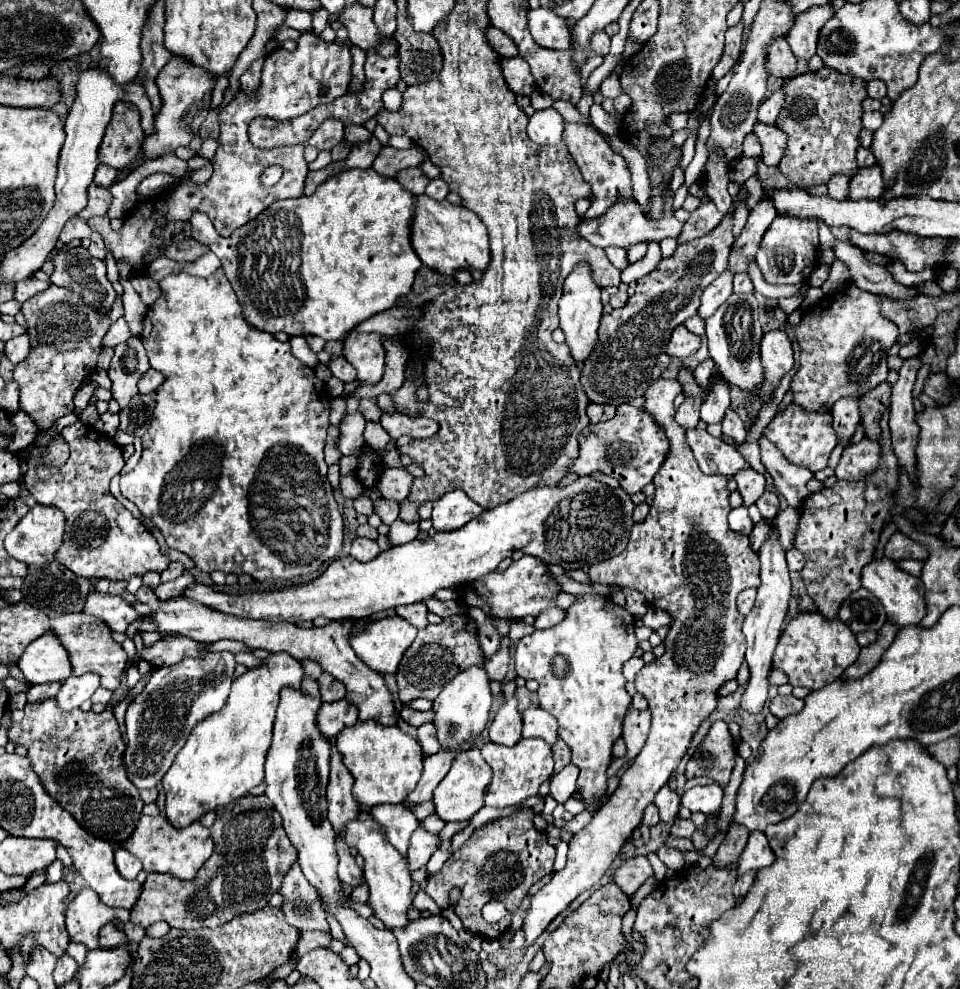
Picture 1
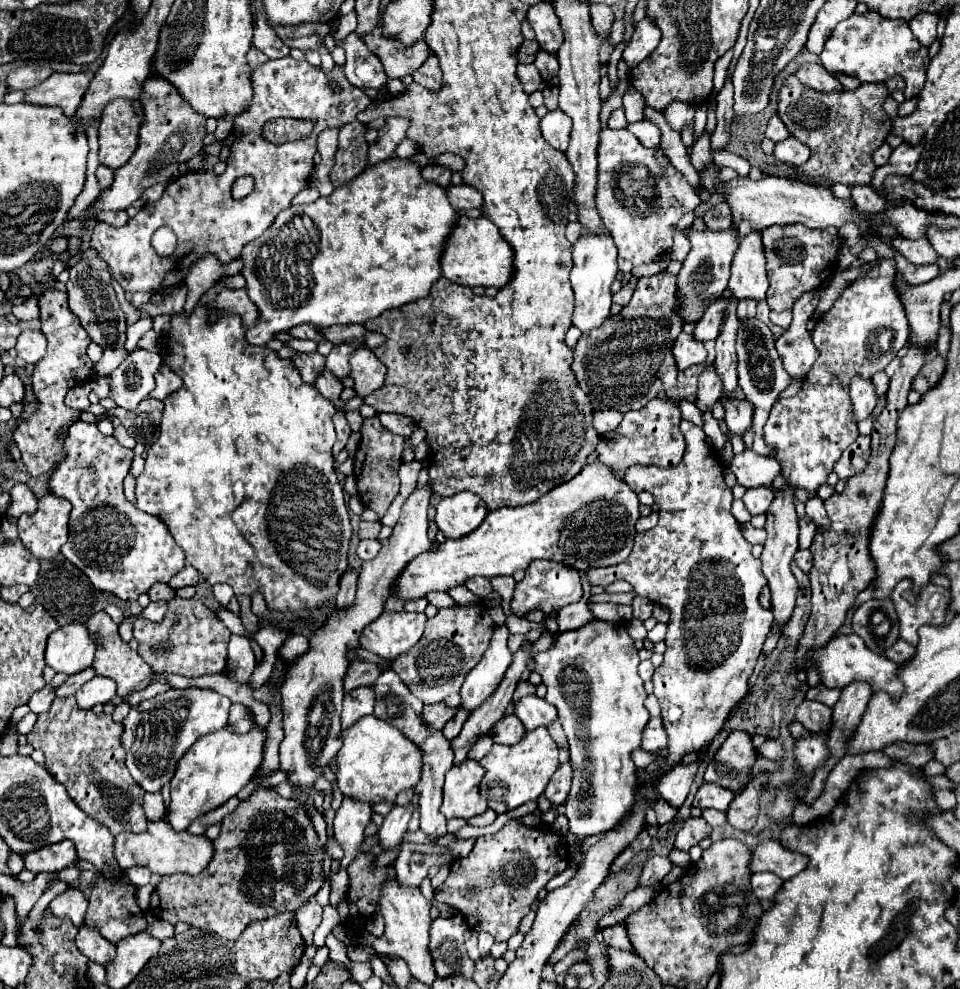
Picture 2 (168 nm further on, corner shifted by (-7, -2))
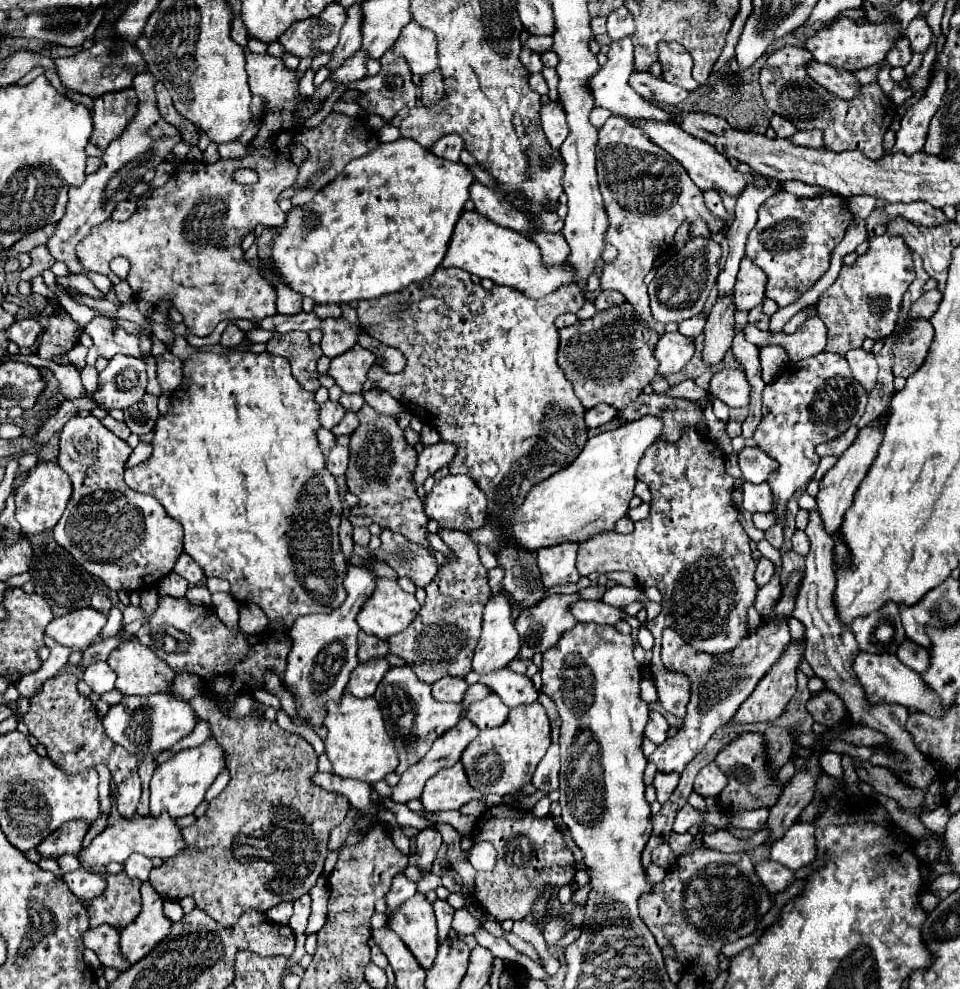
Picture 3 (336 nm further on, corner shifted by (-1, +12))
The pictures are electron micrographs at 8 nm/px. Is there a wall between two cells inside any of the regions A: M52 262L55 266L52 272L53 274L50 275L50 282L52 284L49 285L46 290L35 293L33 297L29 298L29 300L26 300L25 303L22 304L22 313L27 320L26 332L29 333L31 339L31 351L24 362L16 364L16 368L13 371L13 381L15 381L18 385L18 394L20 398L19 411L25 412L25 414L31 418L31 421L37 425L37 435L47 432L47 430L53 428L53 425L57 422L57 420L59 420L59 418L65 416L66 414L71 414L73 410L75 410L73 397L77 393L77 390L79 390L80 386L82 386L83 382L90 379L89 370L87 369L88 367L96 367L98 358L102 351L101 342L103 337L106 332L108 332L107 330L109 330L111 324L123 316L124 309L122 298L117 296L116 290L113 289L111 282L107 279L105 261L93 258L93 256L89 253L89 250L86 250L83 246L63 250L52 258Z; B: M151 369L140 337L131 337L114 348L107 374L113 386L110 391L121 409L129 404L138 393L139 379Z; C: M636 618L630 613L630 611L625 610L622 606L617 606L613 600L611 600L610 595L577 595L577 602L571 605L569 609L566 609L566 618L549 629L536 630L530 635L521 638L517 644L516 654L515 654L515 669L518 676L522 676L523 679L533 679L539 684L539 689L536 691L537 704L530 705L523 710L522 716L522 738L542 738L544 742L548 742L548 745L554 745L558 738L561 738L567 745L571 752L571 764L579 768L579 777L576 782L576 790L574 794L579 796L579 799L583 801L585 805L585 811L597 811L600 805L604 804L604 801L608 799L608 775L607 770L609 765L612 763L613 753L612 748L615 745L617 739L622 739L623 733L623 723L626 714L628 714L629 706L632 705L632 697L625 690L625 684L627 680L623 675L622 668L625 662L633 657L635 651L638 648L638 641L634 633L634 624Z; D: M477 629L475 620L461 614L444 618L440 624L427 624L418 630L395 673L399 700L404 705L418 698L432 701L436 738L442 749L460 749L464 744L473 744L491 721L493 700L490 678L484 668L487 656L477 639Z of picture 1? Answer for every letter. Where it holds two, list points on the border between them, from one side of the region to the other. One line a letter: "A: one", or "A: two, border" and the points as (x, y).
A: two, border (52, 283), (71, 290), (87, 305), (102, 313), (108, 312), (111, 309), (117, 296)
B: one
C: two, border (537, 705), (545, 709), (556, 719), (558, 737)
D: two, border (483, 665), (473, 664), (459, 671), (431, 700)

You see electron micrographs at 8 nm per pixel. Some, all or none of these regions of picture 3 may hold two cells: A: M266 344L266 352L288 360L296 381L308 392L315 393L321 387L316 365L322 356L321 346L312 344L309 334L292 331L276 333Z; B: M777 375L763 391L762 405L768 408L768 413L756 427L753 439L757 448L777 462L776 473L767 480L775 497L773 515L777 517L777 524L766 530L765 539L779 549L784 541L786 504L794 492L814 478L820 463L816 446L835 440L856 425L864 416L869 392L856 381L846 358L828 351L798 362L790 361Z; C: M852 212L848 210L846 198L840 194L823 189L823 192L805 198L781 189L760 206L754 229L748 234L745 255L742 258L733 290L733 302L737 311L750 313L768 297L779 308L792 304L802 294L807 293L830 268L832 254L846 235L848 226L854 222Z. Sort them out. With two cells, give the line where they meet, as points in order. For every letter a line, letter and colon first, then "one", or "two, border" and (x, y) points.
A: one
B: one
C: two, border (744, 255), (766, 276), (765, 296)

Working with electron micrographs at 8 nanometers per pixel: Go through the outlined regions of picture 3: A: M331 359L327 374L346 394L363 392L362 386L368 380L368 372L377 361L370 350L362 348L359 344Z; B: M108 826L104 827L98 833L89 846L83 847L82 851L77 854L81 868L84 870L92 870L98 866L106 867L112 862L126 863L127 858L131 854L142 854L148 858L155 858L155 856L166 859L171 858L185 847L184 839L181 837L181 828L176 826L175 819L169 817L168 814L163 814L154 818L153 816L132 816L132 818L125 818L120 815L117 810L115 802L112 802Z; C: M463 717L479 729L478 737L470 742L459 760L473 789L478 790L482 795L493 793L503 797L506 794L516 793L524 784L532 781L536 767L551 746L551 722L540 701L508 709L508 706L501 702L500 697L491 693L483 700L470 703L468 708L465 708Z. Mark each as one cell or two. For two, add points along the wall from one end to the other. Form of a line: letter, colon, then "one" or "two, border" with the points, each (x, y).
A: one
B: one
C: two, border (509, 709), (507, 718), (499, 726), (479, 730)

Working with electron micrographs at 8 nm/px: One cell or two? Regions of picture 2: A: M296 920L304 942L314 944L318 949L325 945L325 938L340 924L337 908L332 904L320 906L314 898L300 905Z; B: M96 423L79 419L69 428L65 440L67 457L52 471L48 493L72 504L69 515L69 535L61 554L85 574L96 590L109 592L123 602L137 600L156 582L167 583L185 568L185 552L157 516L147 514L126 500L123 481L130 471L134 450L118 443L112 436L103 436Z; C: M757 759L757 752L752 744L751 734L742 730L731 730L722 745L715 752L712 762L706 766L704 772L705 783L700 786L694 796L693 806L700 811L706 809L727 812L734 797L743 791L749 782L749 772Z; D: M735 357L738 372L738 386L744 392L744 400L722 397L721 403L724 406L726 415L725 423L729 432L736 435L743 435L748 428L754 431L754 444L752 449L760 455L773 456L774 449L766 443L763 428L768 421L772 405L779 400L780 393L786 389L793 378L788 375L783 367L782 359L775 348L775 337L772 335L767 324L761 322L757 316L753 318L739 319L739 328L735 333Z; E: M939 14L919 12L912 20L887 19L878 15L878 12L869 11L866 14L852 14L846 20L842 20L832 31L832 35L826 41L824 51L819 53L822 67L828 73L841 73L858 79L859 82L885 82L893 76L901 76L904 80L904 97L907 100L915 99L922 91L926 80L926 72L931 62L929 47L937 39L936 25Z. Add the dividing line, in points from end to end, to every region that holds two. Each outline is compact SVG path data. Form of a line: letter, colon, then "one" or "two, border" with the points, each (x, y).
A: two, border (323, 907), (322, 919), (312, 934), (313, 943)
B: one
C: two, border (705, 783), (719, 783), (737, 794)
D: two, border (745, 398), (751, 407), (751, 426)
E: two, border (909, 21), (909, 29), (913, 35), (928, 47)

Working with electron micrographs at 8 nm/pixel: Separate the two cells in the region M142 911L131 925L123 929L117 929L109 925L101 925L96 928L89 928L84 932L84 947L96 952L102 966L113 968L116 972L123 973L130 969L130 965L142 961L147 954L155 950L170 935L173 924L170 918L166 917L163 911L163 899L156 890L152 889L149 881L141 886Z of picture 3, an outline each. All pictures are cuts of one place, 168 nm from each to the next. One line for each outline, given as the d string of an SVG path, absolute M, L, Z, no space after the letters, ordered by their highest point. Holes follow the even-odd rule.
M149 881L141 886L142 911L131 925L120 929L123 957L130 965L142 961L170 935L173 924L163 911L163 899L152 889Z
M109 925L89 928L83 935L84 947L96 952L102 966L123 973L130 969L130 962L123 957L120 946L120 929Z

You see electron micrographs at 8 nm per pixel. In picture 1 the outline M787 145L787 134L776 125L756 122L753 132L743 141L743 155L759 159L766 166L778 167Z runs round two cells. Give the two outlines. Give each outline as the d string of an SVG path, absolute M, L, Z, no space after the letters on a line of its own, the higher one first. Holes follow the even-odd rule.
M756 122L753 133L757 135L762 146L759 160L766 166L778 167L787 150L787 134L784 134L776 125L766 125L760 122Z
M750 132L749 135L743 141L743 155L759 159L762 154L762 146L760 140L757 139L757 135Z

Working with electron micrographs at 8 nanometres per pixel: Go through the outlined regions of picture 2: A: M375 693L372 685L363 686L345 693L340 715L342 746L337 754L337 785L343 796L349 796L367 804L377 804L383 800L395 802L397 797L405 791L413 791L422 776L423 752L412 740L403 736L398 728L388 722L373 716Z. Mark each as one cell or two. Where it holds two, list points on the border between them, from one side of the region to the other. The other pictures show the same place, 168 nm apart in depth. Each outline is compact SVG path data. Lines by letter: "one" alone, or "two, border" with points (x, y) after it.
A: two, border (372, 715), (364, 715), (350, 727), (343, 729)

